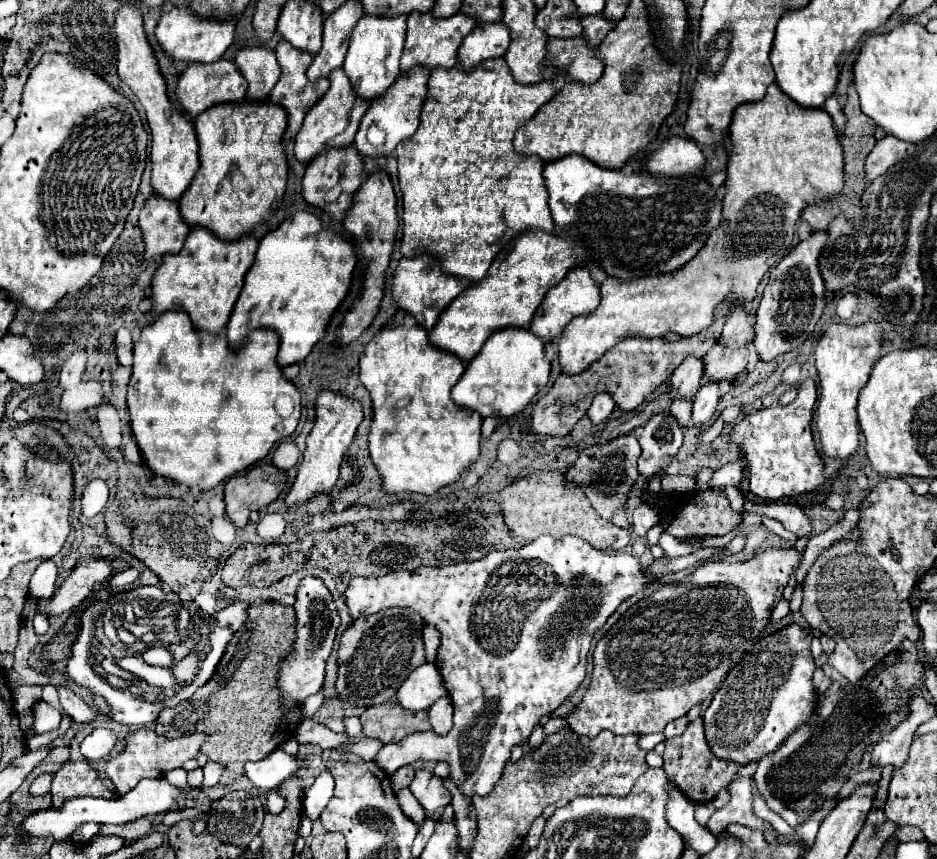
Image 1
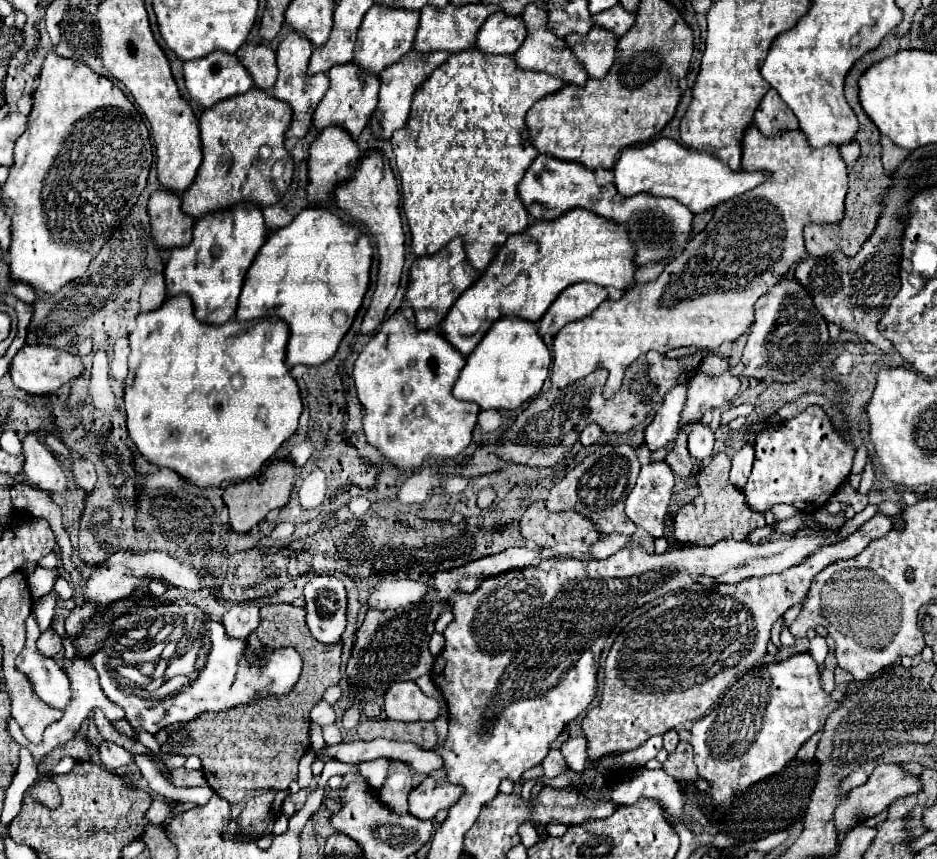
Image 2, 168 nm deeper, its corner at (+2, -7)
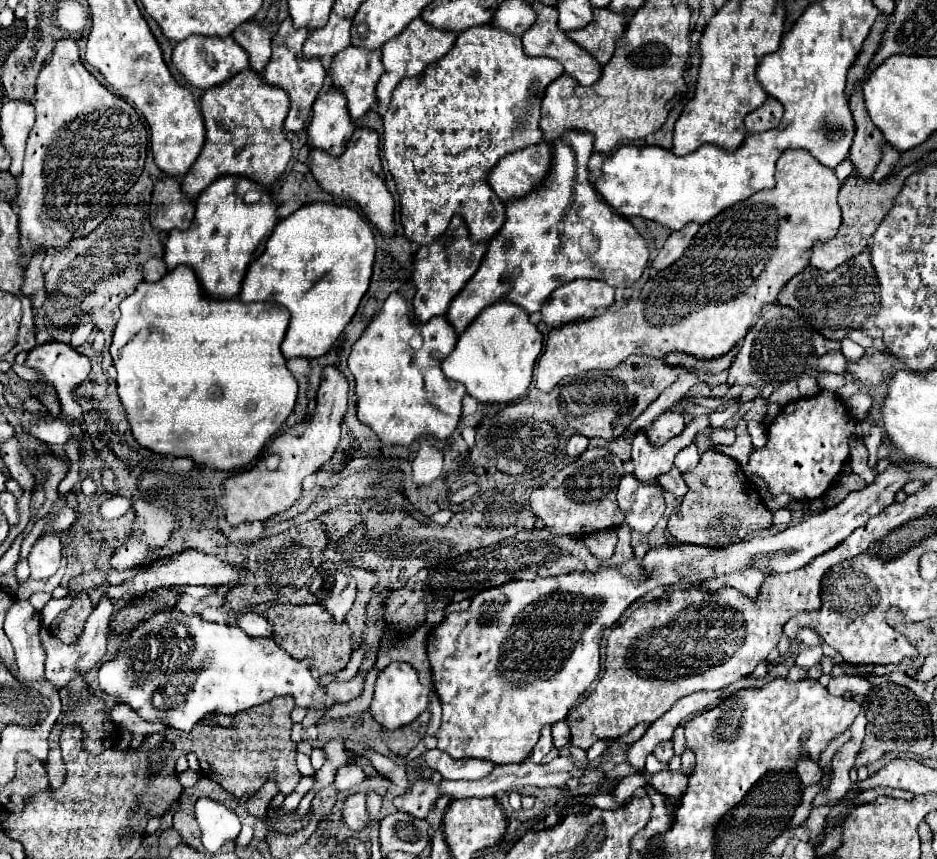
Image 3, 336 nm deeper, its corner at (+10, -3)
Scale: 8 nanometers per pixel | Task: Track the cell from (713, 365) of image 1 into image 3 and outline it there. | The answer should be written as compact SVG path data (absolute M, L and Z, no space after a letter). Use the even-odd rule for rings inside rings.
M665 412L653 422L653 426L645 434L651 444L663 446L669 438L679 436L683 432L683 428L685 428L685 422L683 422L681 412Z

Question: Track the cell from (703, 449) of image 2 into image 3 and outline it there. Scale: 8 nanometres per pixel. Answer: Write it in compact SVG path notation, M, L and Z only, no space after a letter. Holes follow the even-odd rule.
M695 444L683 448L683 450L679 452L679 456L675 458L675 466L679 468L681 474L693 470L693 468L697 466L697 462L699 462L699 452L697 452L697 446L695 446Z

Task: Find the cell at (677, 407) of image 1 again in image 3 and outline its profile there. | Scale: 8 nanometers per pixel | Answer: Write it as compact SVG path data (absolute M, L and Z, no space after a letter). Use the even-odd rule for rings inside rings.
M673 468L667 476L661 476L657 480L657 486L663 488L665 492L671 492L673 496L685 496L687 494L687 486L685 486L685 482L683 482L677 468Z

